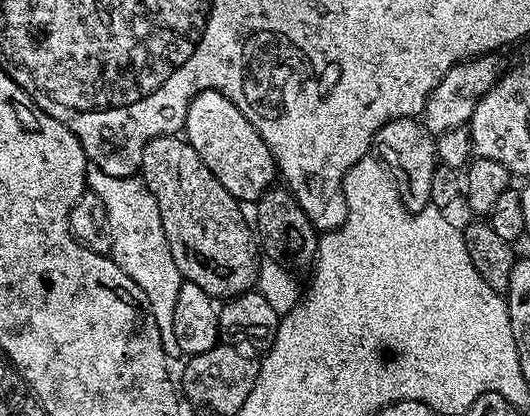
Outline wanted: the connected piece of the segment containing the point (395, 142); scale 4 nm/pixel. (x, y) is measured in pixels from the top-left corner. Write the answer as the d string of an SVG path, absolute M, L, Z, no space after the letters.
M405 116L399 120L389 120L375 134L372 148L394 177L406 209L409 212L423 212L431 207L432 174L439 165L438 145L421 119Z

